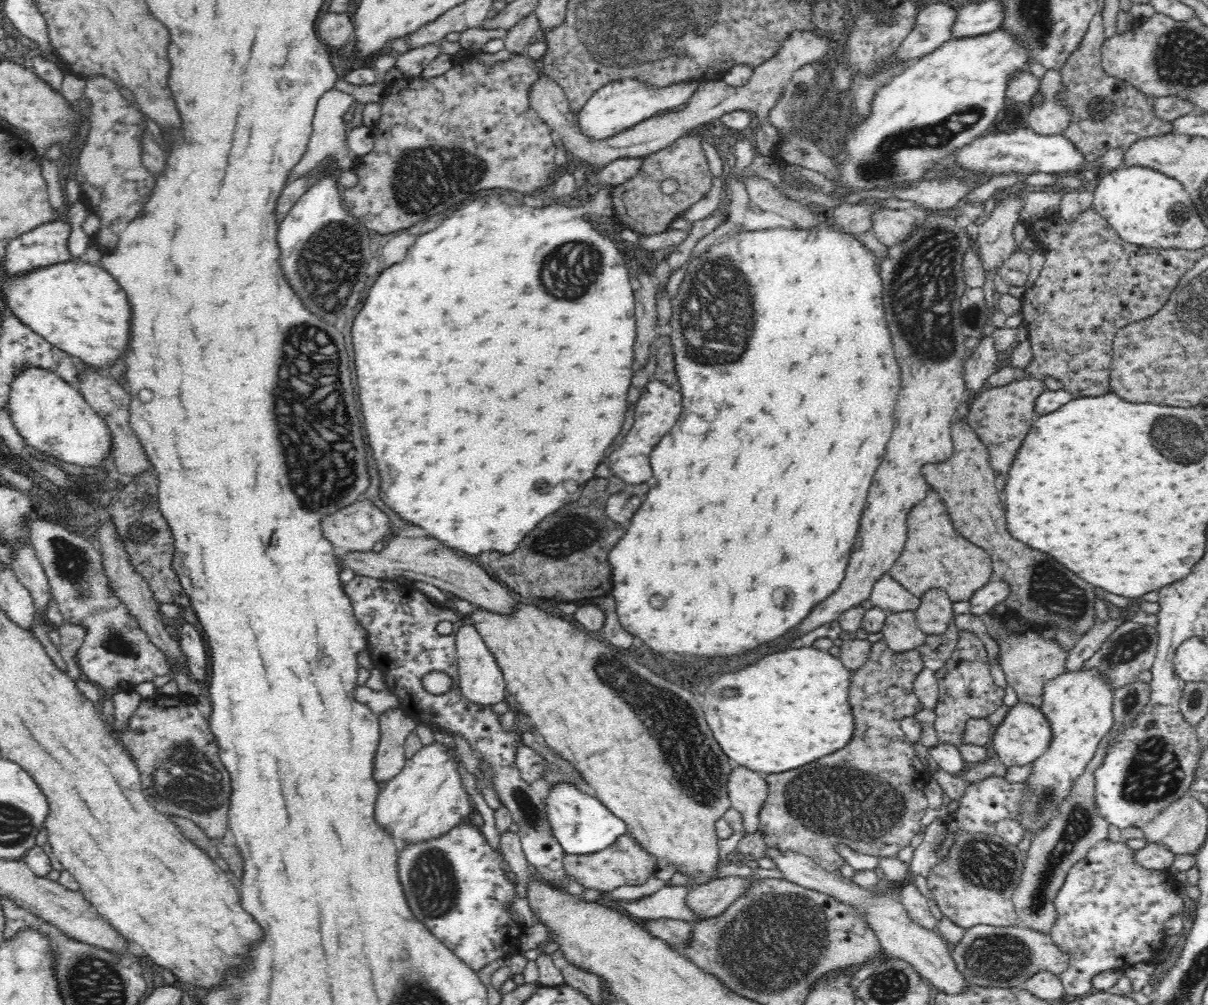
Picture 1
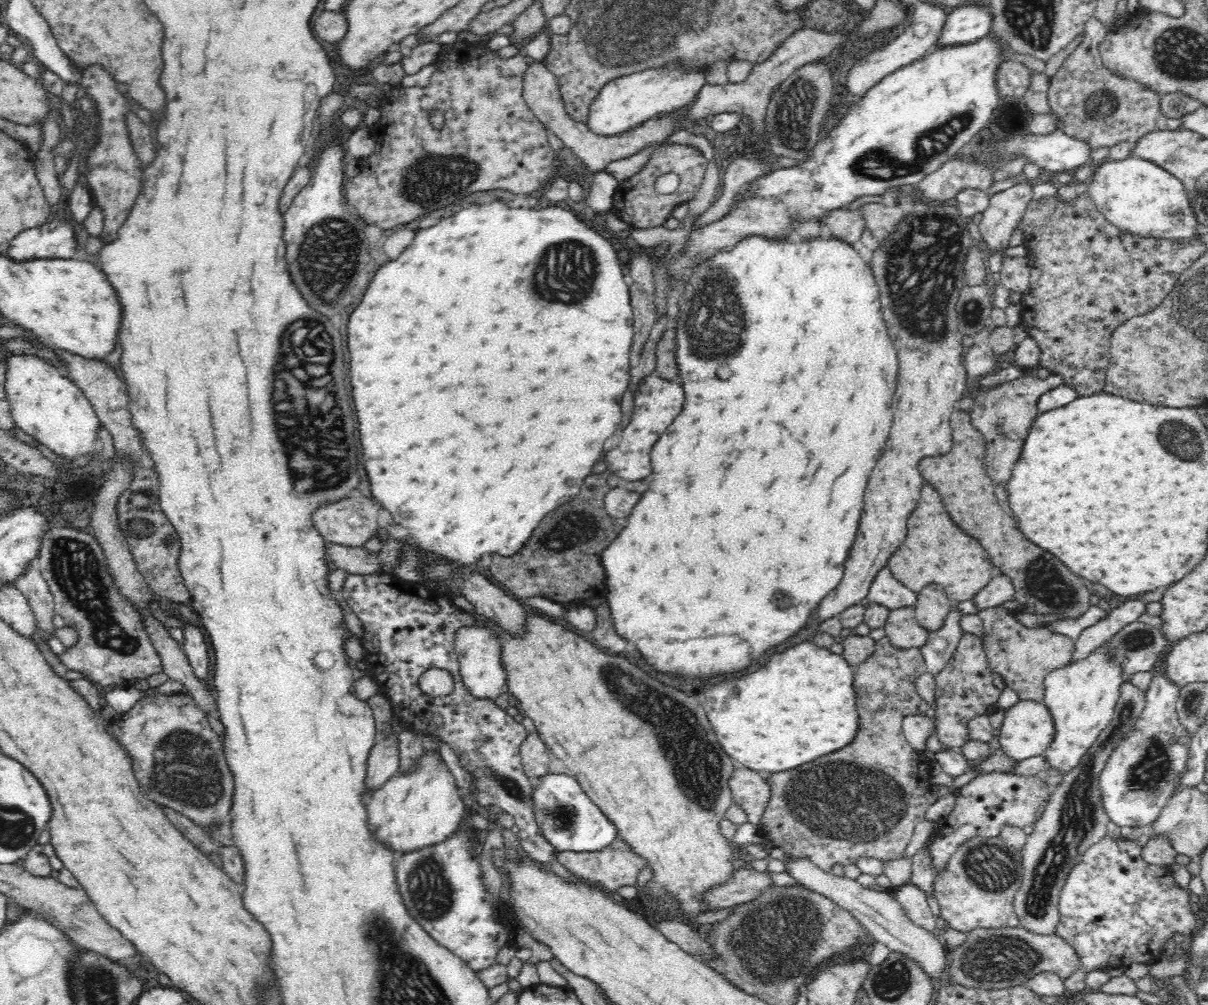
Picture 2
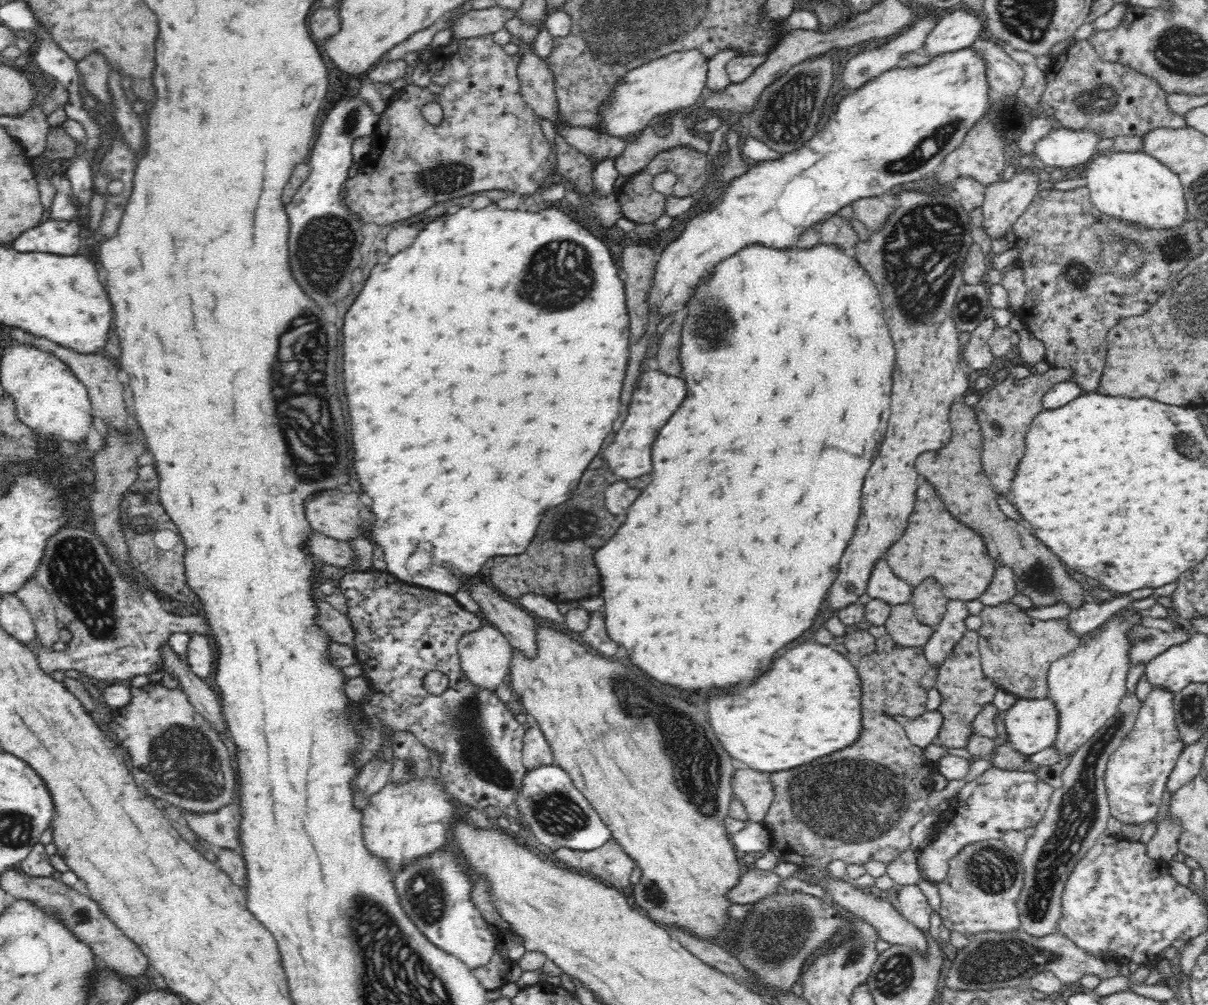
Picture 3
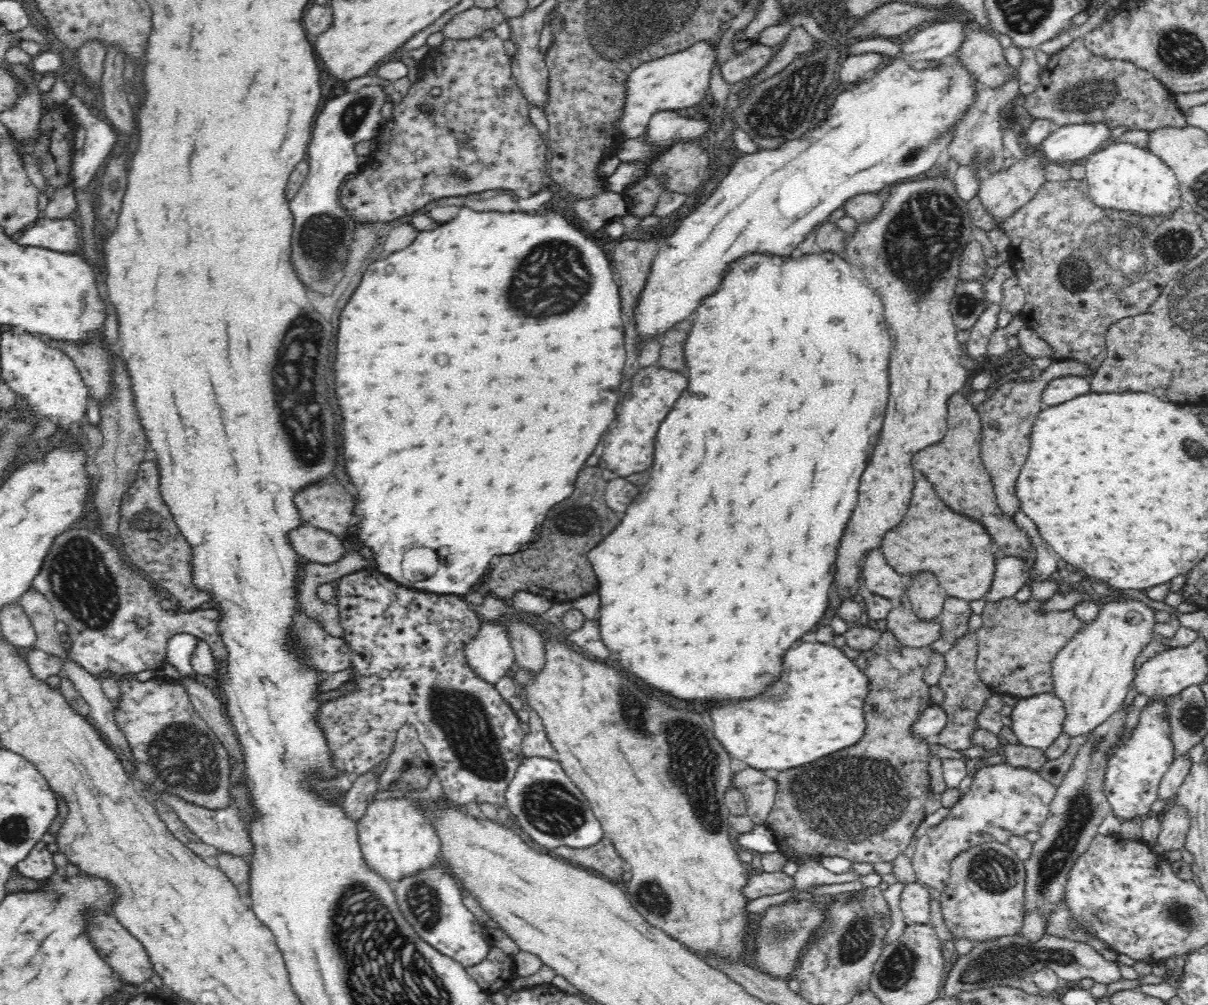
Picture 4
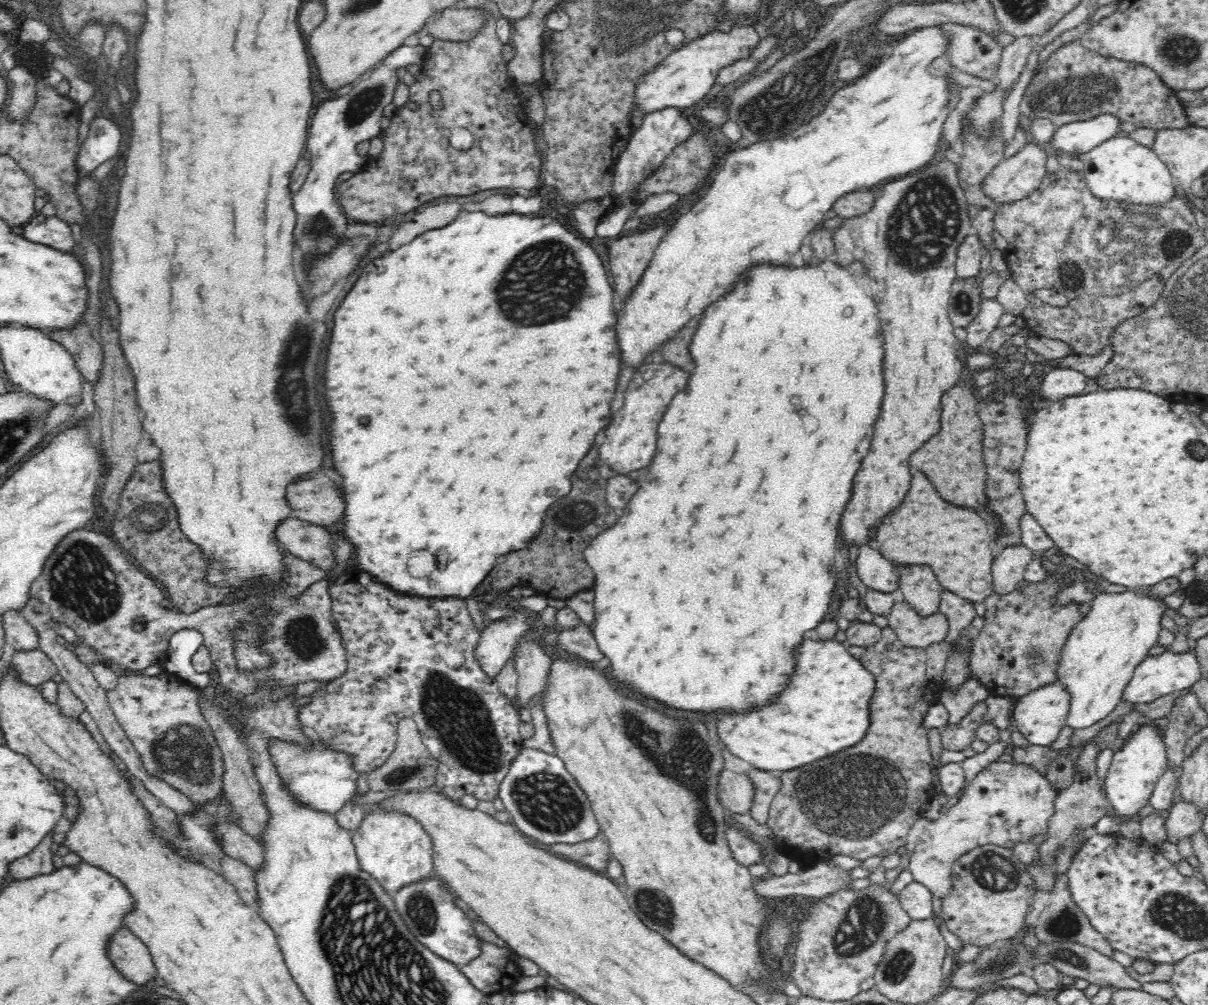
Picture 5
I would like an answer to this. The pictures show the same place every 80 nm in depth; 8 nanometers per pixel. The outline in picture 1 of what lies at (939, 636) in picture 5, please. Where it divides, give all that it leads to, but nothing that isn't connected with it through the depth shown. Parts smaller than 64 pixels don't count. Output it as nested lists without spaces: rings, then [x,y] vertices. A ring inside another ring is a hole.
[[[915,611],[888,612],[881,630],[888,647],[906,652],[925,644],[927,634],[918,628]]]

